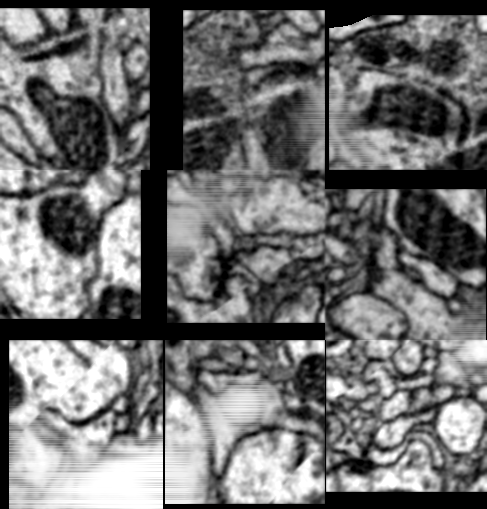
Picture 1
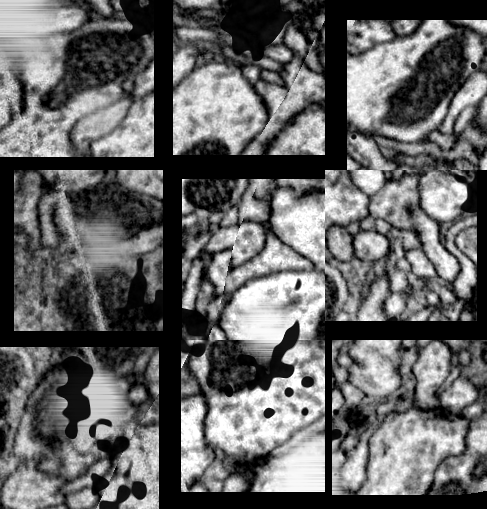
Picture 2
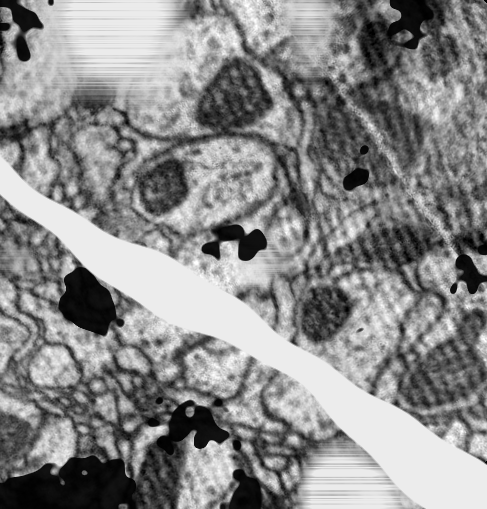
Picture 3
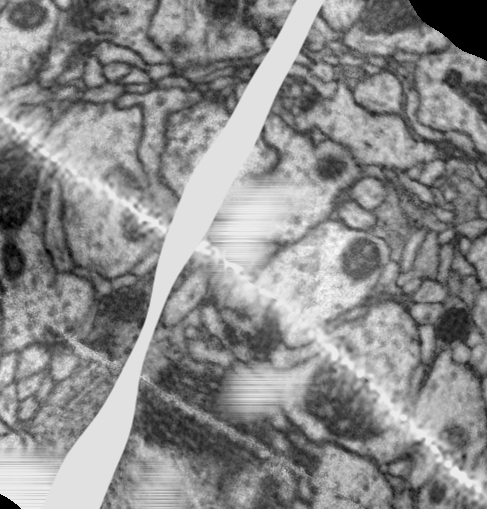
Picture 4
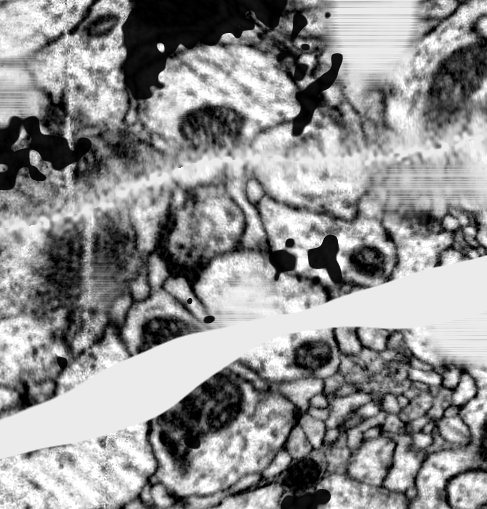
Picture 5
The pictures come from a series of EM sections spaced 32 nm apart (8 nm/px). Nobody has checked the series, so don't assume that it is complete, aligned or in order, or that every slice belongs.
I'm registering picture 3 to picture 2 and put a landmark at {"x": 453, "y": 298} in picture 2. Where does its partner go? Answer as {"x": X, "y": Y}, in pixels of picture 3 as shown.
{"x": 10, "y": 273}

